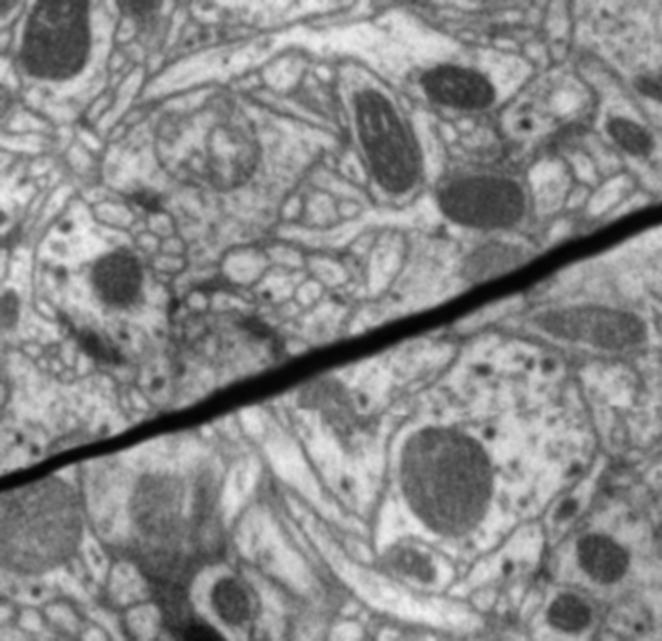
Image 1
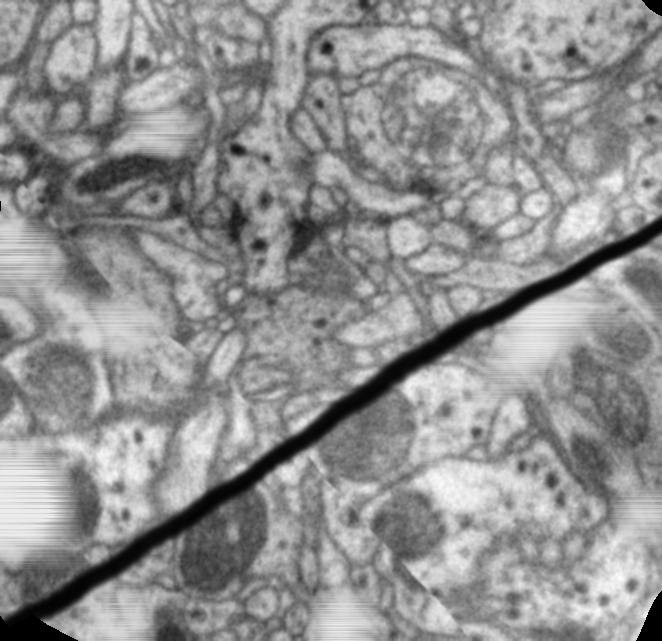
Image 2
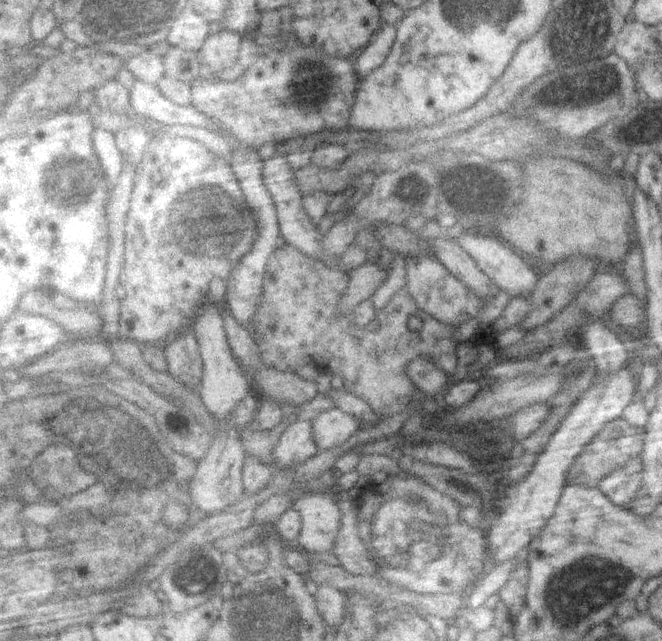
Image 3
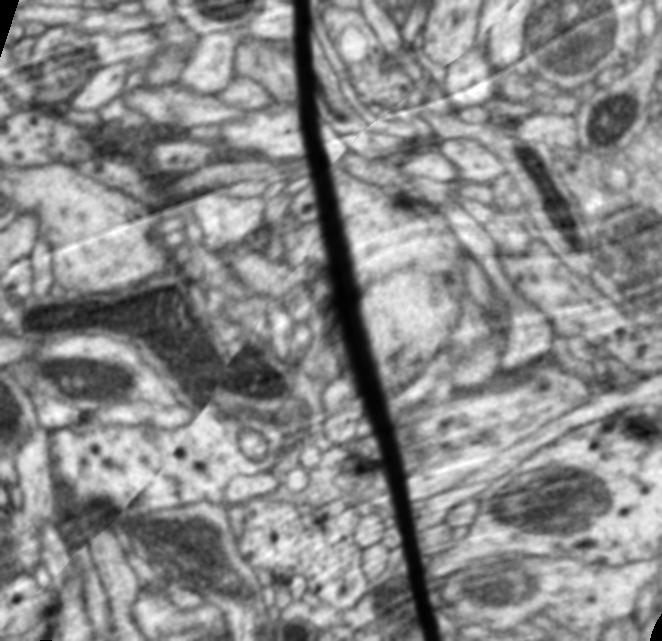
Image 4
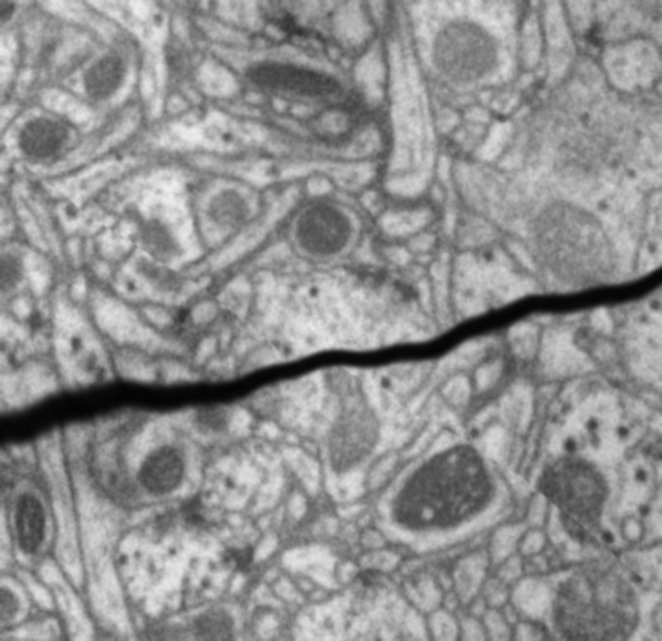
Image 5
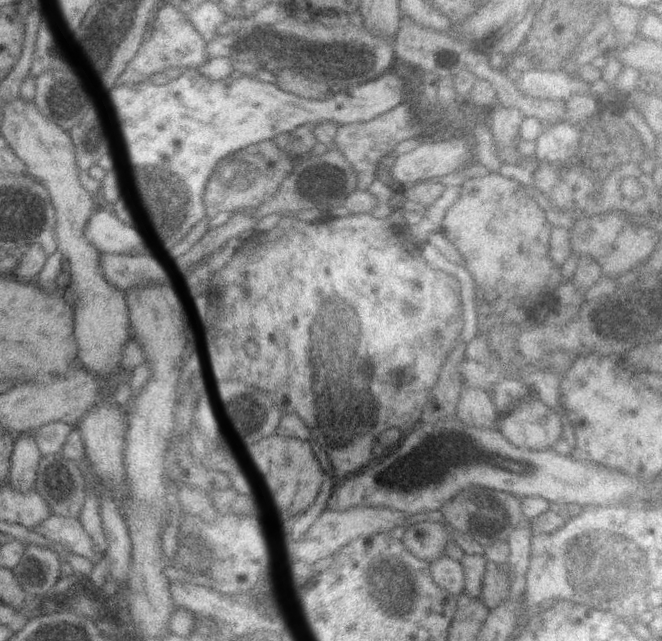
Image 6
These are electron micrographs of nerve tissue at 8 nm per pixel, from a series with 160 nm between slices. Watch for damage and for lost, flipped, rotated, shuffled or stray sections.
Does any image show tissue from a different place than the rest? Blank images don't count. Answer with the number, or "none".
none

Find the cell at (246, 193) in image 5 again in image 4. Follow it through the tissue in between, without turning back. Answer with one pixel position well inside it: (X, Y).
(281, 68)

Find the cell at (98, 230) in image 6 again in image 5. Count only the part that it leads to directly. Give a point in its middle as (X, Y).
(118, 322)

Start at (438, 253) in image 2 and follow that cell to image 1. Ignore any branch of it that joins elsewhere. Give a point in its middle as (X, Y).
(277, 287)

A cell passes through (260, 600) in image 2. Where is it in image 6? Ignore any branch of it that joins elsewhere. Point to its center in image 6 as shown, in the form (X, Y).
(425, 539)

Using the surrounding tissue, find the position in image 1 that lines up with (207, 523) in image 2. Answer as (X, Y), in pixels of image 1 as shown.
(251, 601)

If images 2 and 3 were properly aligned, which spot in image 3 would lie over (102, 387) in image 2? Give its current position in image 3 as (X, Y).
(501, 99)

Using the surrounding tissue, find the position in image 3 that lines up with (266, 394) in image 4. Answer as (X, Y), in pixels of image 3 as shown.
(399, 162)

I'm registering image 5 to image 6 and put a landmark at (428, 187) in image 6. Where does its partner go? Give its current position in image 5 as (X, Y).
(427, 230)

